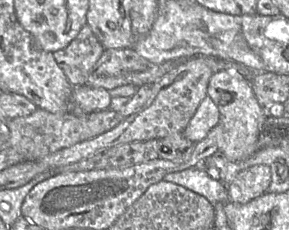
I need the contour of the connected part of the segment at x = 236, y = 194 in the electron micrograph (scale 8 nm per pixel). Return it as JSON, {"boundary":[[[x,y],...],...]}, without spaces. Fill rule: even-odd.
{"boundary":[[[265,164],[253,165],[238,173],[227,185],[230,201],[246,204],[268,191],[271,183],[270,167]]]}

